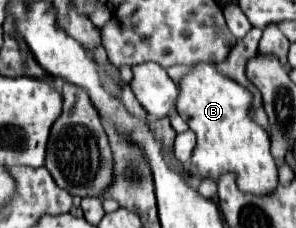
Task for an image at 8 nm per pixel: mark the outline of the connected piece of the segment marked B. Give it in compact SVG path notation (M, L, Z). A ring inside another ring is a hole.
M200 62L182 76L176 108L198 138L198 146L188 164L192 176L216 180L216 176L224 172L234 172L238 188L258 196L266 196L276 188L278 166L270 156L270 138L266 130L254 122L252 94L244 86L222 74L216 64Z

